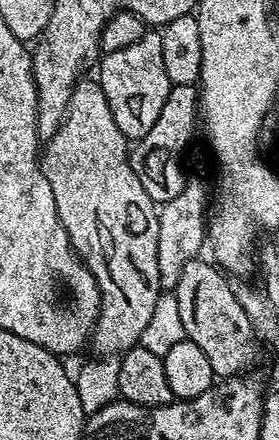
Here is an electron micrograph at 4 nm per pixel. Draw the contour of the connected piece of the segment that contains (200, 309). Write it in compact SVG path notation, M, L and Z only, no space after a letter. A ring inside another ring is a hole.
M197 257L185 264L185 272L181 272L181 280L173 293L186 341L197 344L197 348L209 356L209 364L213 367L216 379L233 378L250 371L247 369L254 364L260 343L249 316L245 316L245 308L241 308L237 300L235 286L226 282L228 279L218 265L203 261L202 257Z

